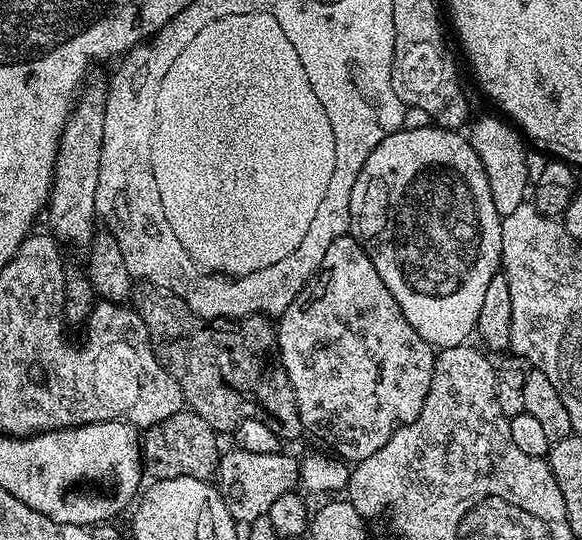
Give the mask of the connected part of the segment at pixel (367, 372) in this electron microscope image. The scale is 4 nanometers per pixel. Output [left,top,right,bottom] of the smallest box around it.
[277,235,436,462]

